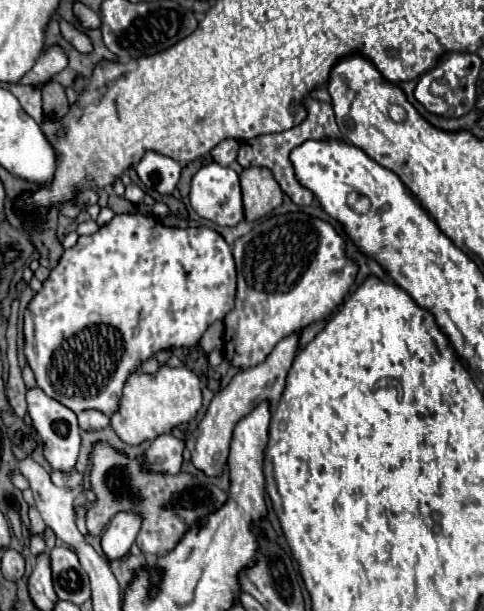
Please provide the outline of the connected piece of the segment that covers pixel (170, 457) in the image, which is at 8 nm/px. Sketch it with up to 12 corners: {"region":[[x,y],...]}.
{"region":[[163,434],[145,450],[149,472],[179,474],[183,440]]}

